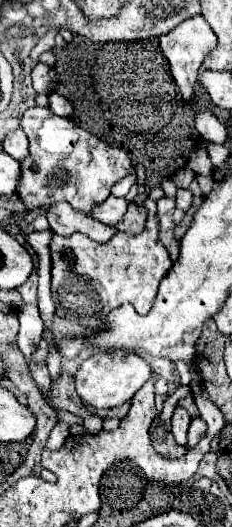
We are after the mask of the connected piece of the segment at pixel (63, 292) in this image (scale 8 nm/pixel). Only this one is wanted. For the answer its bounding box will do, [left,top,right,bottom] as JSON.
[52,200,172,330]

